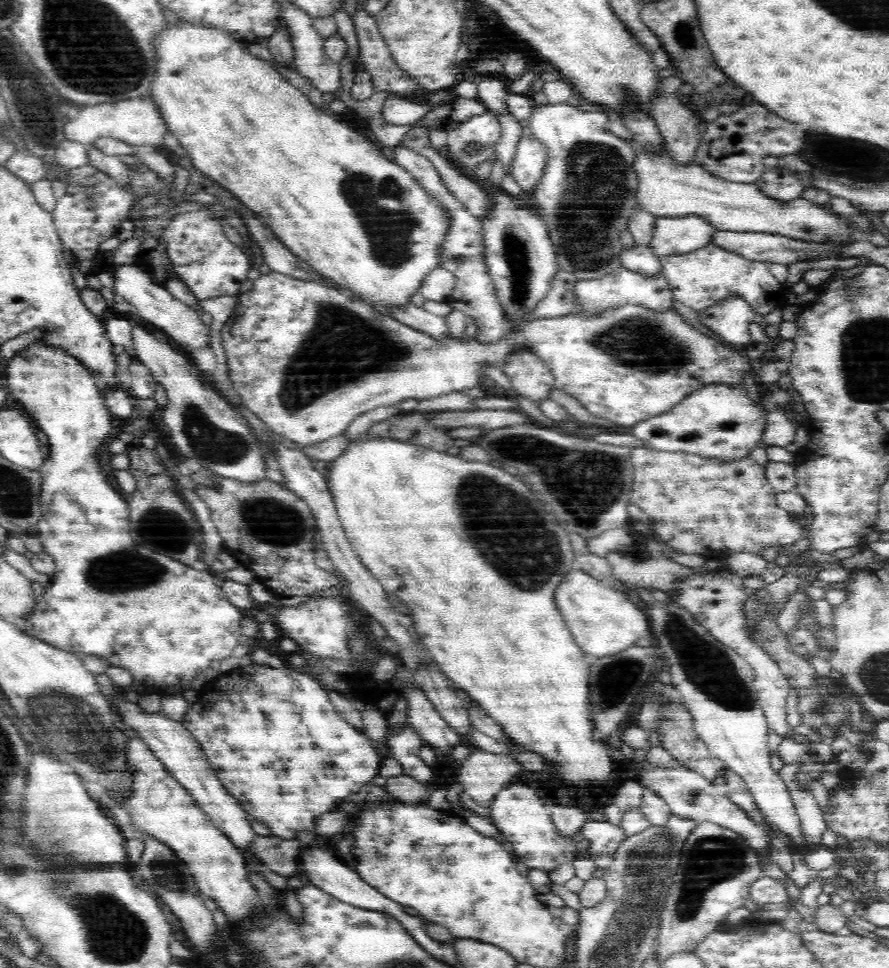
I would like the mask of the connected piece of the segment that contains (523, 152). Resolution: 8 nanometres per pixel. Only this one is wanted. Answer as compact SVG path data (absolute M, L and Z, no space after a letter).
M532 136L522 137L513 160L509 164L509 173L524 193L534 192L544 174L545 150Z

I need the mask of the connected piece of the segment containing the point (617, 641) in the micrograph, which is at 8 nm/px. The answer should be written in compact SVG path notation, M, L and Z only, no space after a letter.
M582 570L570 571L564 577L556 589L555 602L576 644L589 659L626 650L648 632L648 618L634 602L630 602L622 592L612 590L612 585L606 588L604 582L594 580Z

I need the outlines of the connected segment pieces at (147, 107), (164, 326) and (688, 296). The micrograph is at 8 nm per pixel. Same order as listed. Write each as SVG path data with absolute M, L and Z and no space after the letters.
M154 95L146 99L140 99L140 97L84 106L82 110L79 110L78 116L69 119L68 123L65 124L63 128L64 138L90 145L96 142L98 138L104 138L105 136L134 146L157 147L162 144L166 134L170 133L168 124L164 121L162 111L160 111Z
M119 264L113 265L114 287L113 292L123 296L126 301L130 302L138 310L139 317L148 321L154 329L158 326L158 332L172 338L177 344L190 346L195 350L208 346L210 340L210 330L202 324L196 311L188 305L176 299L171 293L166 291L164 286L155 283L149 273L144 268L136 264Z
M714 244L692 252L672 254L659 259L662 273L669 282L674 298L699 313L702 313L702 310L712 305L714 301L724 300L730 293L739 293L744 300L750 301L758 319L767 316L768 312L772 312L774 308L782 309L788 304L786 285L768 270L766 261L751 261Z

